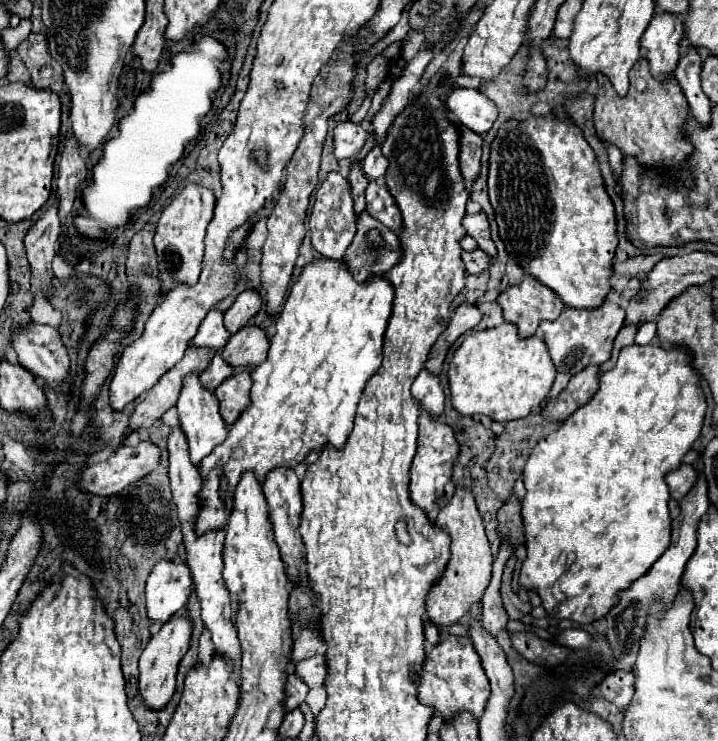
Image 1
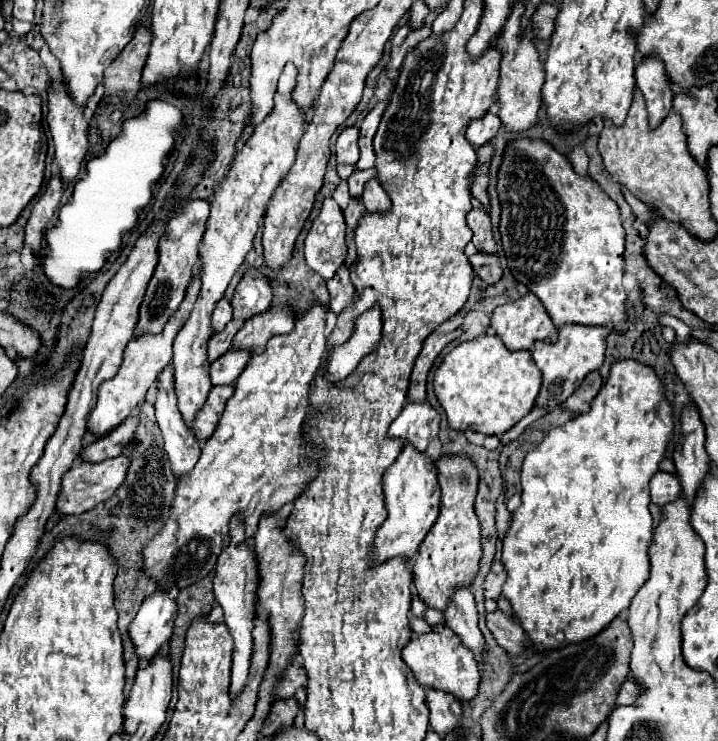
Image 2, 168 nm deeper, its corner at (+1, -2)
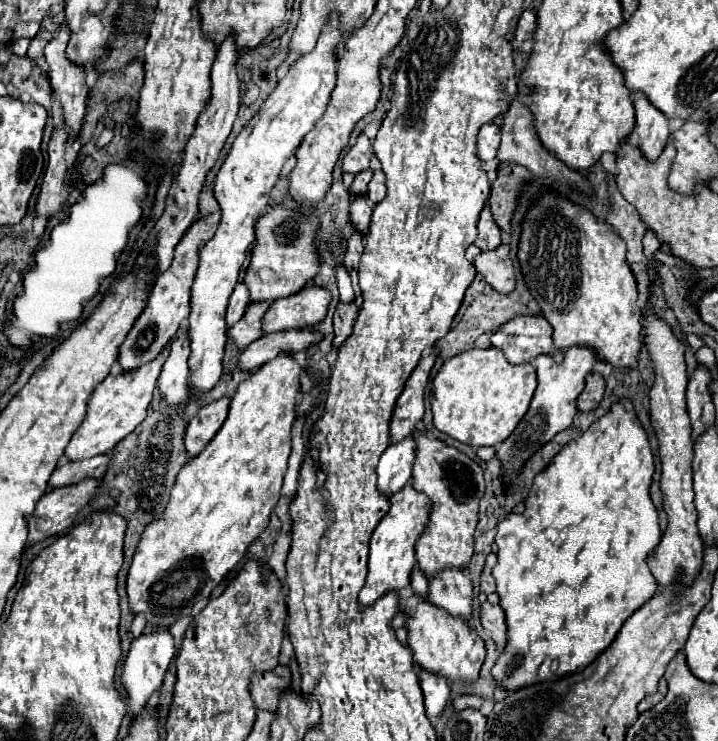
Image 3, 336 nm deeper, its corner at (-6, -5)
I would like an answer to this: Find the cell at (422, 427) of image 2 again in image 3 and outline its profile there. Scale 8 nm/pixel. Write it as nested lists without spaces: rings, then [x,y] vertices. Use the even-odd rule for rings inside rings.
[[[412,434],[402,442],[386,448],[376,468],[378,488],[384,496],[392,496],[408,484],[408,480],[412,478],[414,458],[416,458],[416,440]]]

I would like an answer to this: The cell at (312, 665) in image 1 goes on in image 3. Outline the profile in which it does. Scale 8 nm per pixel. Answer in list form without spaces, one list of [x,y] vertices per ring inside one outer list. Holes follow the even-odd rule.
[[[278,664],[274,670],[252,674],[250,696],[254,700],[254,706],[276,712],[278,696],[290,686],[290,682],[292,682],[290,668],[282,666],[282,664]]]

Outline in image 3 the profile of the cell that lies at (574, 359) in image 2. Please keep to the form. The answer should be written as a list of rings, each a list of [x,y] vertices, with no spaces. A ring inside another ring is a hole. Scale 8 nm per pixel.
[[[578,346],[566,350],[562,364],[556,364],[546,354],[540,354],[538,358],[534,358],[532,366],[536,368],[538,388],[534,392],[530,408],[524,414],[524,418],[518,422],[516,430],[502,444],[496,444],[496,456],[500,460],[500,484],[502,484],[504,496],[514,494],[514,478],[520,474],[524,464],[558,432],[572,426],[572,418],[576,414],[576,398],[584,390],[584,378],[594,368],[594,364],[596,364],[594,350],[578,348]]]

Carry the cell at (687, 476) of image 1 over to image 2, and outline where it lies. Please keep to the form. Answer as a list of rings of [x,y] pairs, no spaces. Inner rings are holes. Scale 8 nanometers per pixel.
[[[659,471],[651,483],[651,501],[657,503],[657,505],[667,505],[667,503],[673,503],[675,499],[679,499],[681,495],[681,483],[679,483],[679,477],[673,475],[673,473],[665,473],[665,471]]]

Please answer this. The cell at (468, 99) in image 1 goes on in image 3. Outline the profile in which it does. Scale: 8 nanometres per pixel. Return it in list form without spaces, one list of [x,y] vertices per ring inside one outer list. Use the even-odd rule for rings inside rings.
[[[484,124],[478,132],[478,146],[476,146],[478,158],[482,162],[496,158],[498,146],[500,146],[500,128],[494,124]]]

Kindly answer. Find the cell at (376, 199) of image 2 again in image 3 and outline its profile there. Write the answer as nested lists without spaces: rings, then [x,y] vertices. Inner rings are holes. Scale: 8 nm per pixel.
[[[376,160],[372,164],[372,170],[374,170],[374,176],[372,176],[370,184],[368,184],[368,200],[372,204],[376,204],[376,202],[384,200],[384,196],[386,196],[386,178],[384,178],[384,172],[380,170]]]

